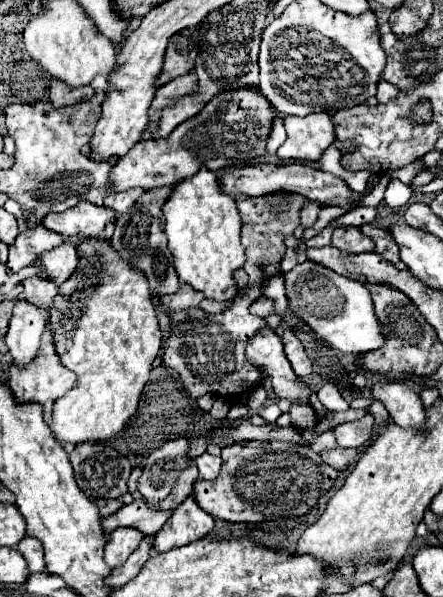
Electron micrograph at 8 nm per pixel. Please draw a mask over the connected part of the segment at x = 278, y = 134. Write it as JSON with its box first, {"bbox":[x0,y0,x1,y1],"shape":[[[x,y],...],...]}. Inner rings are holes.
{"bbox":[268,115,286,153],"shape":[[[276,115],[274,121],[272,121],[272,129],[270,129],[270,137],[268,137],[268,153],[276,153],[276,149],[284,143],[284,137],[286,137],[286,131],[284,131],[284,125],[282,125],[282,117]]]}

